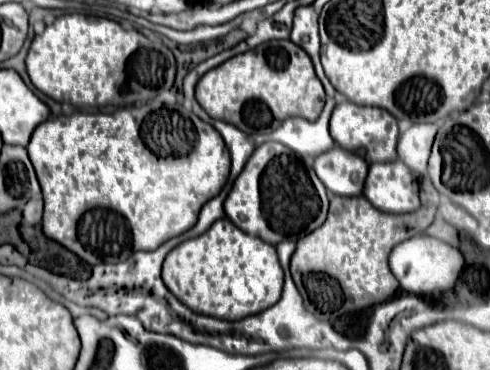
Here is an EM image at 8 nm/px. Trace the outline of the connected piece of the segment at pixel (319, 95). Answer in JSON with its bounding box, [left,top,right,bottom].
[195,40,325,136]

